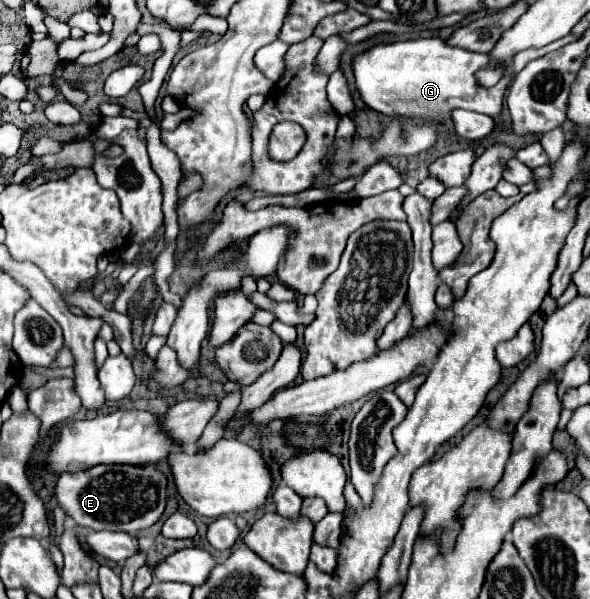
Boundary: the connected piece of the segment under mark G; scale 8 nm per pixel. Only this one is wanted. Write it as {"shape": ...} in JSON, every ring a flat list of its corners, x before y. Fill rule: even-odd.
{"shape":[[441,38,399,40,391,44,377,44,353,58,355,86,361,100,383,114,401,112,403,116,419,116,425,120,445,122,451,110,475,110,497,116,511,76,505,76,493,88,481,88,475,82,475,72,489,62,489,54,477,54,463,48,447,46]]}

